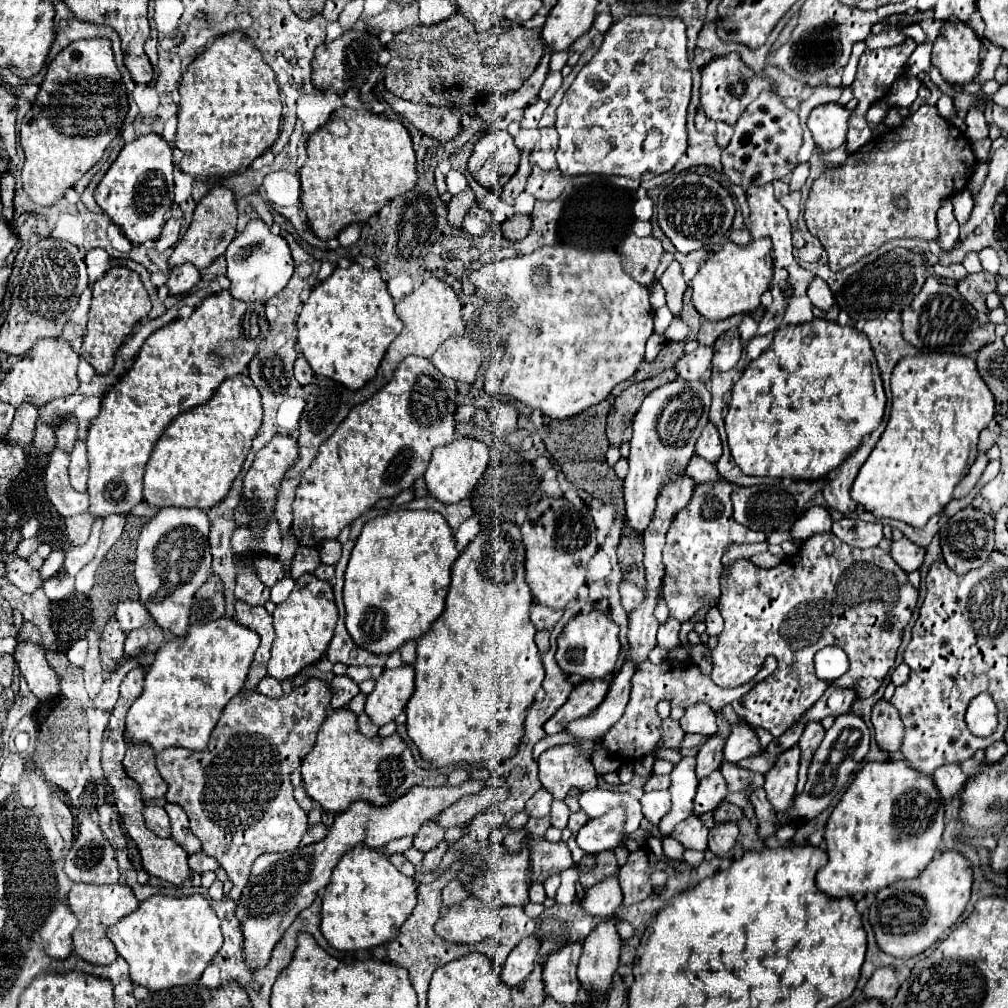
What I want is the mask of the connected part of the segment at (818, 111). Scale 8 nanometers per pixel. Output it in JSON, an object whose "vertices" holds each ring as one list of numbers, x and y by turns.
{"vertices":[[837,103,819,105,811,111,807,127,821,153,833,151,845,143,849,115,851,113]]}

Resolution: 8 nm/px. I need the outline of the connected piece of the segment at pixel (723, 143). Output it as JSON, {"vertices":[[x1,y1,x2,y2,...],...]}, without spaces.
{"vertices":[[717,123,717,143,719,143,719,147,727,147,731,137,733,137,733,127,729,127,727,123]]}

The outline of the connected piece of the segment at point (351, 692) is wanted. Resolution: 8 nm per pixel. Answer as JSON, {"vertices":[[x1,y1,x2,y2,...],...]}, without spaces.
{"vertices":[[341,675,341,677,333,677,333,681,329,683,331,687,331,709,341,709,345,707,357,693,359,693,359,687,355,681,351,681,349,677]]}

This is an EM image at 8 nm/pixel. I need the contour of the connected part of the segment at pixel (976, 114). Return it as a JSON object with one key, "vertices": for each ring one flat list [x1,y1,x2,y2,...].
{"vertices":[[971,109,965,117,965,123,967,123,965,135,971,137,971,141,979,141,989,135,989,125,987,125,981,109]]}

